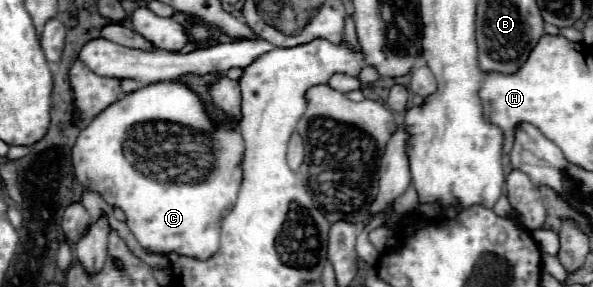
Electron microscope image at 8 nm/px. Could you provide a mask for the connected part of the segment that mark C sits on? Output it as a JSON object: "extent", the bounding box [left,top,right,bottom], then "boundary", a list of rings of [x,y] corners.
{"extent":[72,82,244,260],"boundary":[[[156,82],[126,94],[84,126],[72,148],[72,166],[76,178],[88,190],[98,192],[108,204],[122,208],[128,228],[144,250],[154,254],[178,252],[204,260],[220,248],[220,222],[236,202],[242,182],[242,156],[244,140],[240,132],[226,124],[214,126],[194,92],[180,82]]]}

